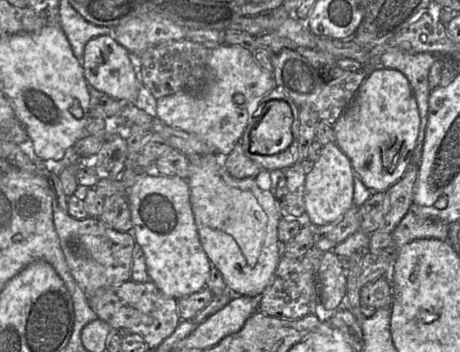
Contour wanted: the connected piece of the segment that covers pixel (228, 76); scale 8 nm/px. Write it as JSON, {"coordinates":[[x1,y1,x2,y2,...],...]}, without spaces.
{"coordinates":[[223,44,209,49,202,91,199,94,178,92,157,99,157,116,166,125,194,134,211,145,216,153,228,156,241,141,260,101,275,87,273,73,256,62,253,52,238,45]]}

